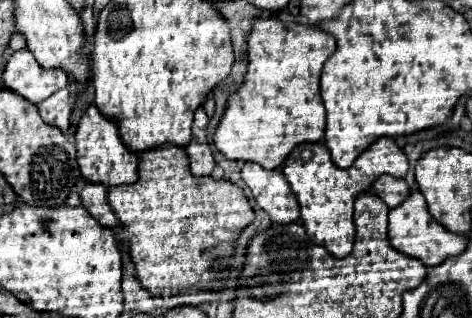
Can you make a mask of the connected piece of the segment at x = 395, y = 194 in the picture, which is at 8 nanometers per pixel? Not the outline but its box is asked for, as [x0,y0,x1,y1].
[372,176,412,210]

